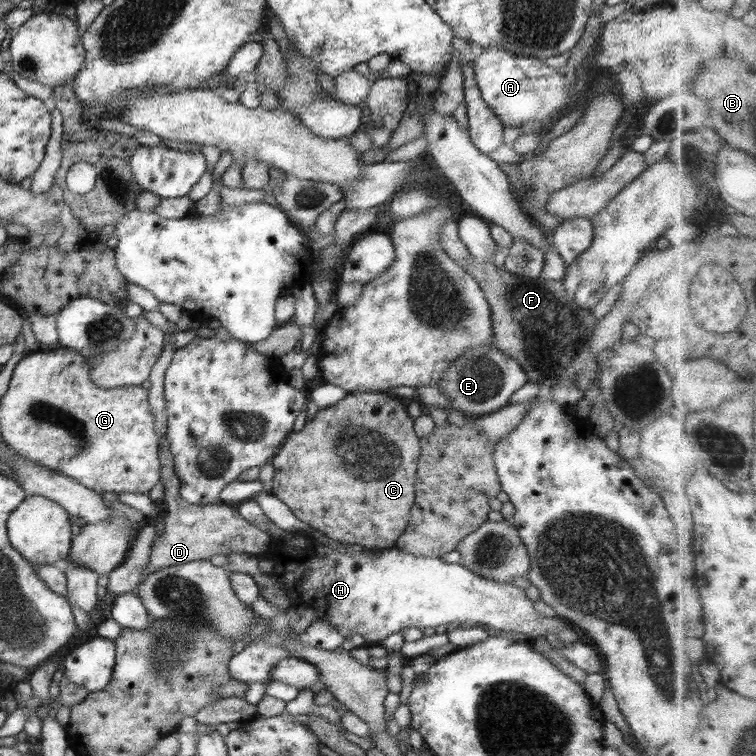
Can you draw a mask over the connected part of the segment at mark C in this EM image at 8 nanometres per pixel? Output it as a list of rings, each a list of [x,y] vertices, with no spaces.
[[[347,393],[340,402],[326,408],[321,408],[312,421],[306,422],[300,431],[292,431],[288,435],[285,444],[270,461],[270,464],[275,468],[270,493],[286,503],[299,520],[302,520],[302,522],[308,524],[311,528],[332,538],[332,540],[346,544],[359,544],[367,549],[392,548],[410,521],[411,509],[415,501],[415,481],[419,457],[421,456],[421,447],[413,424],[414,420],[407,412],[407,404],[396,400],[396,398],[390,398],[388,393]]]

